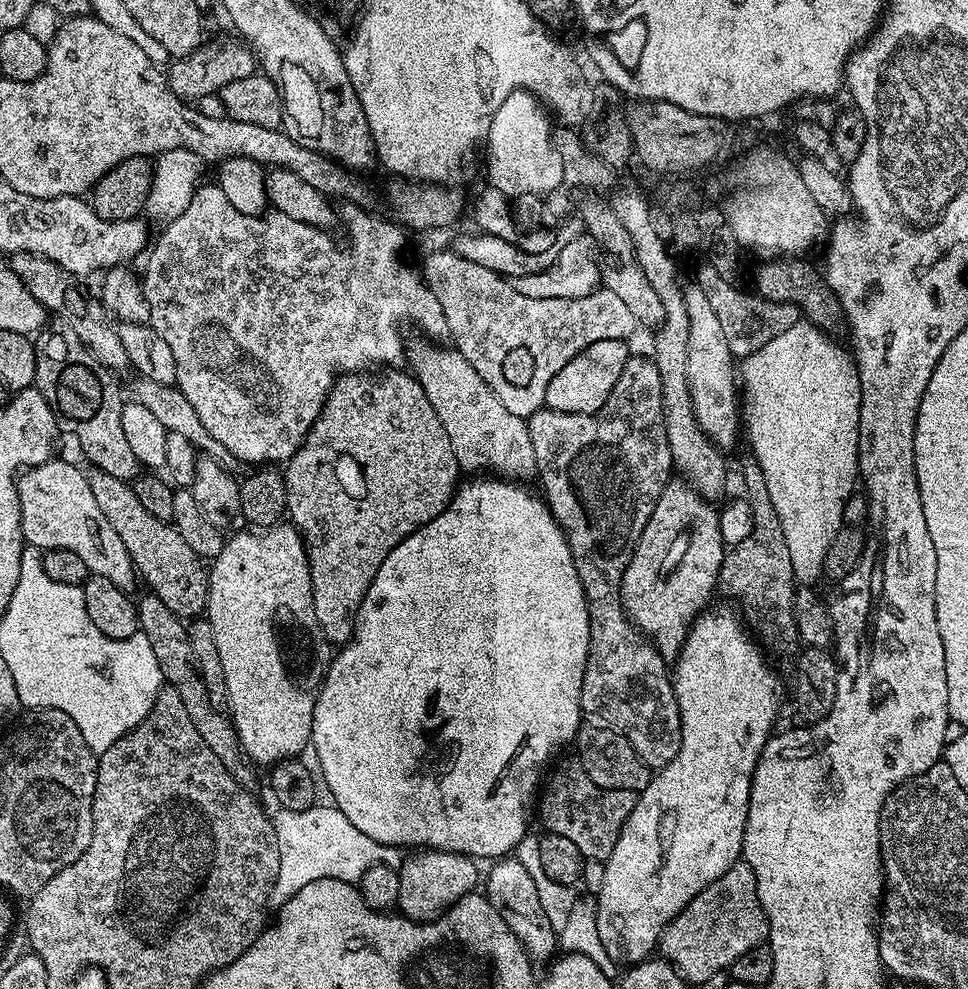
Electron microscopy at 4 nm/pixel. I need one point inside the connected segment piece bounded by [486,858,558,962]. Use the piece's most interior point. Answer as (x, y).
(512, 892)

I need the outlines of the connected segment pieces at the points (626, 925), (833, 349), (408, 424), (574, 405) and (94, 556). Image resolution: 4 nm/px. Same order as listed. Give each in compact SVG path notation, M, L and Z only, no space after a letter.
M705 610L700 613L697 620L692 623L692 629L688 631L688 637L686 642L682 646L680 655L676 657L674 661L674 667L671 669L670 675L672 678L672 689L676 695L676 701L678 702L678 710L680 711L680 749L678 754L674 754L674 758L670 761L665 768L659 769L653 775L652 781L650 781L645 788L638 793L636 797L636 805L634 810L630 810L630 818L626 818L626 826L622 826L622 834L618 836L618 842L614 844L614 850L610 853L607 860L603 861L602 868L604 868L604 877L600 880L600 893L594 896L596 906L599 908L600 913L598 914L598 934L602 938L602 946L606 946L606 954L608 955L608 960L614 962L617 960L618 963L624 964L623 966L631 966L633 964L641 964L642 961L649 959L657 951L658 945L660 943L660 936L664 933L664 927L668 925L671 920L681 912L684 907L689 904L692 899L698 894L702 894L702 890L706 890L706 886L710 886L710 882L715 880L720 880L722 874L726 874L726 870L730 870L736 863L741 859L742 853L744 851L744 831L746 830L746 814L748 813L748 807L750 806L750 786L752 785L752 775L754 770L758 766L758 758L762 754L762 750L766 746L766 742L772 739L774 735L774 729L777 727L776 719L780 716L780 703L784 700L784 684L782 681L776 677L776 672L774 669L768 665L768 660L766 657L760 653L760 648L755 644L754 641L748 640L748 632L746 629L740 625L741 617L735 616L732 612L712 612L713 610Z
M807 320L796 321L791 328L784 328L780 334L776 335L770 342L766 342L758 351L752 352L745 357L743 361L744 368L741 367L740 376L742 379L742 418L744 421L744 430L746 438L748 436L753 457L763 472L763 478L766 480L767 494L774 505L774 510L778 513L779 524L782 526L783 534L786 537L786 546L789 547L790 560L793 579L801 587L815 587L818 580L823 579L823 565L825 556L828 553L830 542L833 541L837 533L843 527L844 512L848 500L858 484L859 464L857 462L857 422L860 420L860 402L861 388L860 379L857 376L857 370L853 357L849 351L837 346L836 343L829 340L829 336L823 329L819 329L815 324Z
M388 370L385 376L375 380L368 374L344 374L333 383L328 391L328 397L324 403L324 409L314 422L314 426L308 431L308 437L302 442L302 446L283 465L284 485L286 486L286 516L296 529L304 537L304 549L308 552L308 565L310 566L310 582L312 583L312 597L314 598L314 614L318 618L318 626L322 634L328 639L329 645L343 646L352 638L352 631L356 629L356 616L360 613L360 603L366 598L366 590L370 590L370 582L374 582L374 574L378 574L378 566L398 546L398 542L405 540L410 534L414 534L422 526L426 526L456 495L458 481L462 476L462 469L458 466L458 458L454 458L454 446L450 446L450 438L442 427L442 421L434 406L430 406L430 398L419 380L407 371Z
M603 340L586 346L554 378L550 378L550 386L546 386L545 405L559 412L577 412L578 414L590 414L596 412L610 398L614 390L614 382L622 374L622 368L626 366L630 355L629 345L623 340Z
M53 458L36 468L29 468L16 481L16 493L20 503L20 525L25 545L32 544L36 550L61 548L70 550L86 562L93 576L110 578L114 586L125 590L137 583L138 573L132 563L122 538L114 531L114 526L106 522L106 514L98 510L94 494L88 485L85 469L71 464L68 460Z

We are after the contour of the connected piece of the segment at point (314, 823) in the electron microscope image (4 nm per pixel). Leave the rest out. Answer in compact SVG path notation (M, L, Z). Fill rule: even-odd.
M317 802L301 812L279 806L271 809L274 834L278 838L278 878L268 893L268 903L273 909L279 910L290 897L298 894L298 890L302 890L302 886L318 882L318 878L338 878L347 884L356 884L370 866L381 864L399 869L406 859L401 849L366 838L366 834L362 834L346 814L325 804Z

